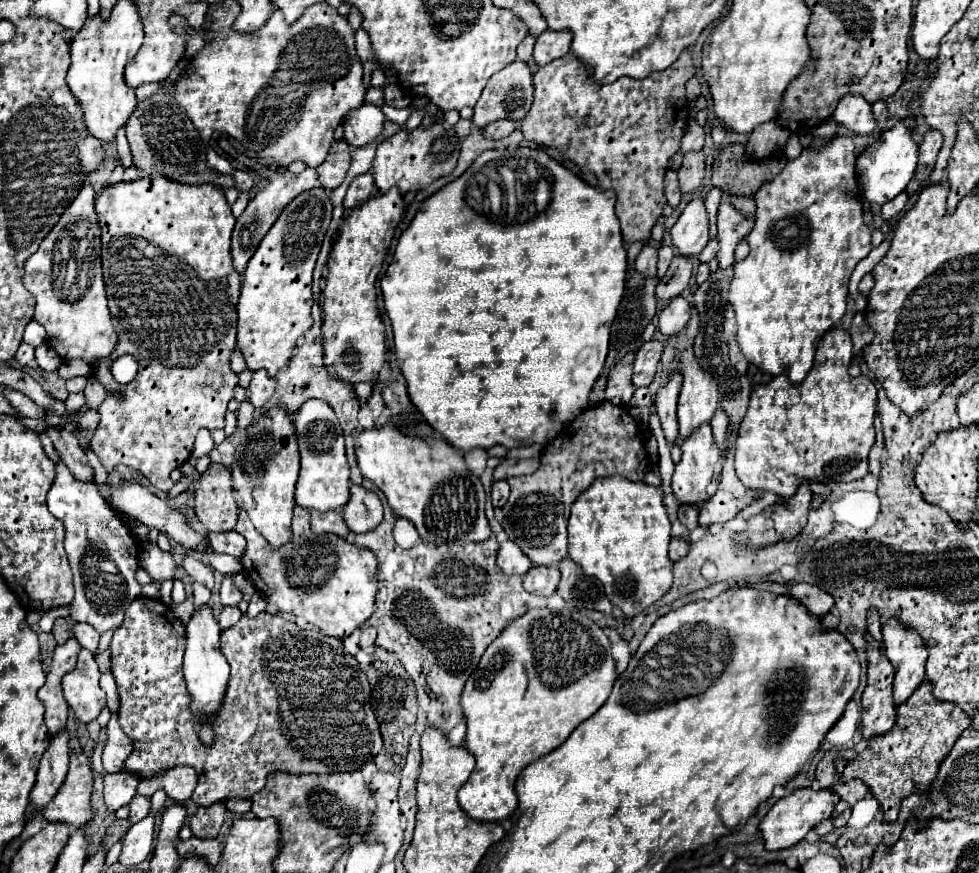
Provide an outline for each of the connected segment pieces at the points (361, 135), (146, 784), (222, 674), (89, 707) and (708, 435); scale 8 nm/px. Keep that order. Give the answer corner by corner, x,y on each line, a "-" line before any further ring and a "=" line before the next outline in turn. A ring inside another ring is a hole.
363,103
359,109
353,109
343,119
343,141
351,147
363,147
371,143
383,129
383,113
379,107
=
177,765
173,769
167,769
167,771
155,773
151,777
139,779
137,792
140,795
151,797
161,787
161,789
165,789
165,793
173,801
185,803
191,797
195,785
197,785
197,773
195,773
195,769
=
209,607
195,611
191,621
187,623
187,649
183,657
183,675
187,683
187,693
191,697
191,713
195,715
195,721
197,721
197,735
207,747
215,739
215,733
209,725
211,713
213,715
219,713
223,695
227,691
227,681
229,681
229,665
219,649
219,635
221,635
219,623
213,619
213,613
=
79,651
75,669
63,677
61,685
65,701
69,703
71,711
81,723
97,719
107,701
105,693
99,687
99,669
95,663
95,655
91,651
=
711,425
697,427
681,443
681,461
673,473
673,493
681,505
697,505
707,499
707,485
713,479
713,467
719,461
719,447
713,439

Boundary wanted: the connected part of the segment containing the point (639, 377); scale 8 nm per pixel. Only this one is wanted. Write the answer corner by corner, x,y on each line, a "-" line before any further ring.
651,339
651,341
643,343
643,347
637,351
635,363
633,363
633,385
635,387
647,387
653,381
661,353
663,353
661,341

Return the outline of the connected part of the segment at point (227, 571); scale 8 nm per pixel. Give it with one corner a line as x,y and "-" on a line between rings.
209,553
209,565
219,571
221,575
237,575
243,571
241,563
235,557
229,555
219,555
219,553

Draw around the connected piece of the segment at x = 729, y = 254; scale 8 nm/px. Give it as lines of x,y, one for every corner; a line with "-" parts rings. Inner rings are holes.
721,201
717,209
717,241
719,241
719,251
717,251
717,261
719,269
727,269
735,263
733,251
739,239
743,239
751,231
753,221
745,217
741,211
737,211
729,201

